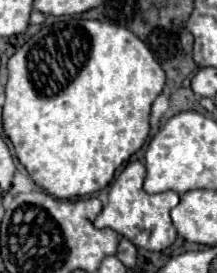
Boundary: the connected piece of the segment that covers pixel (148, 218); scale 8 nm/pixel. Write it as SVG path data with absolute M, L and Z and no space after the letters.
M138 160L128 162L109 186L108 204L102 208L98 218L94 220L96 228L112 228L120 236L128 238L134 246L144 246L152 252L162 252L176 240L176 228L170 220L170 210L180 202L176 192L162 192L162 194L146 194L142 190L142 182L146 176L144 164Z

